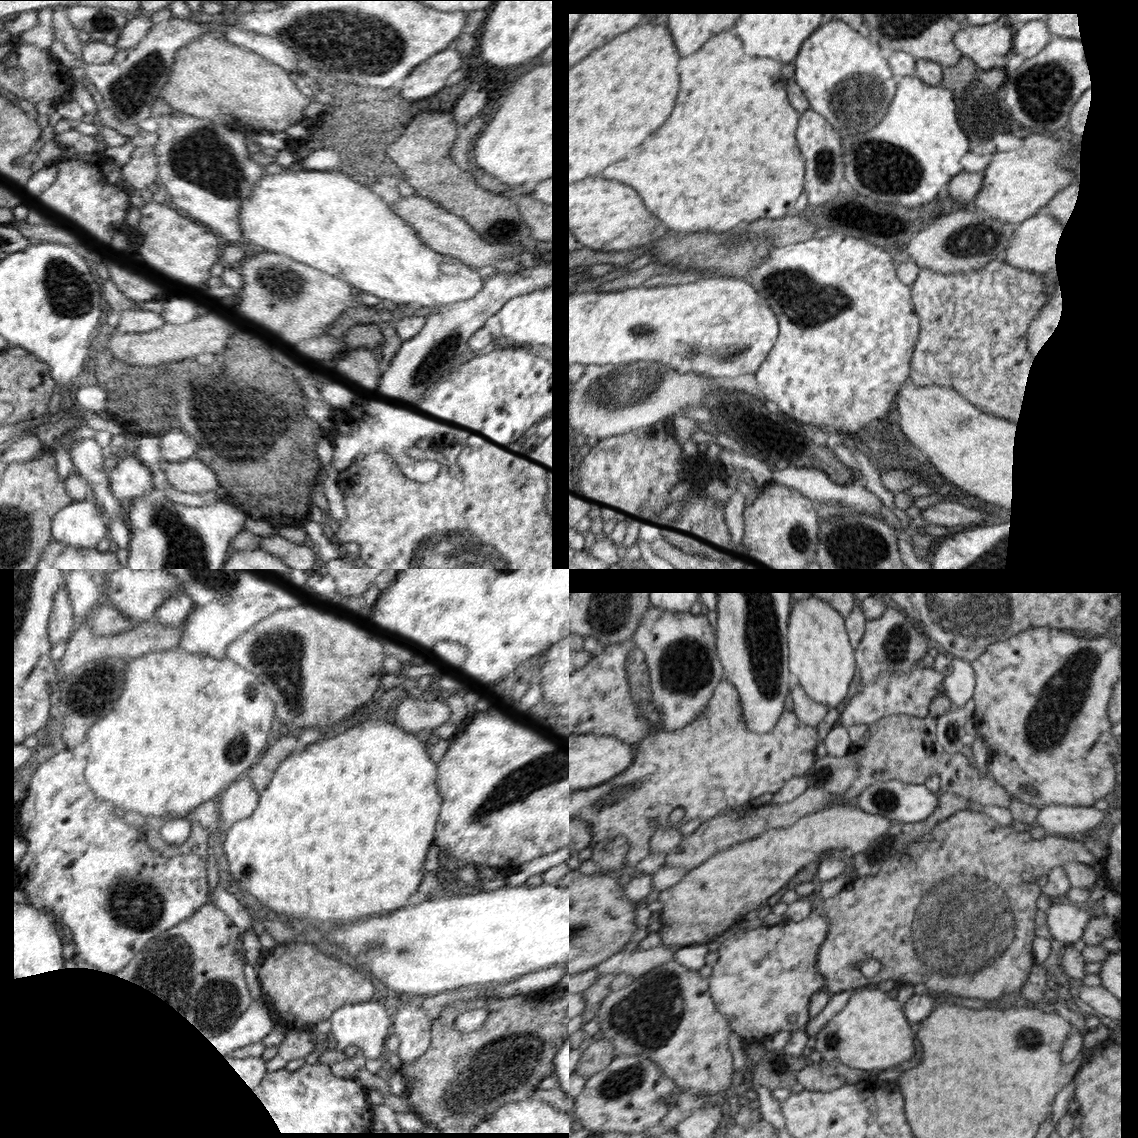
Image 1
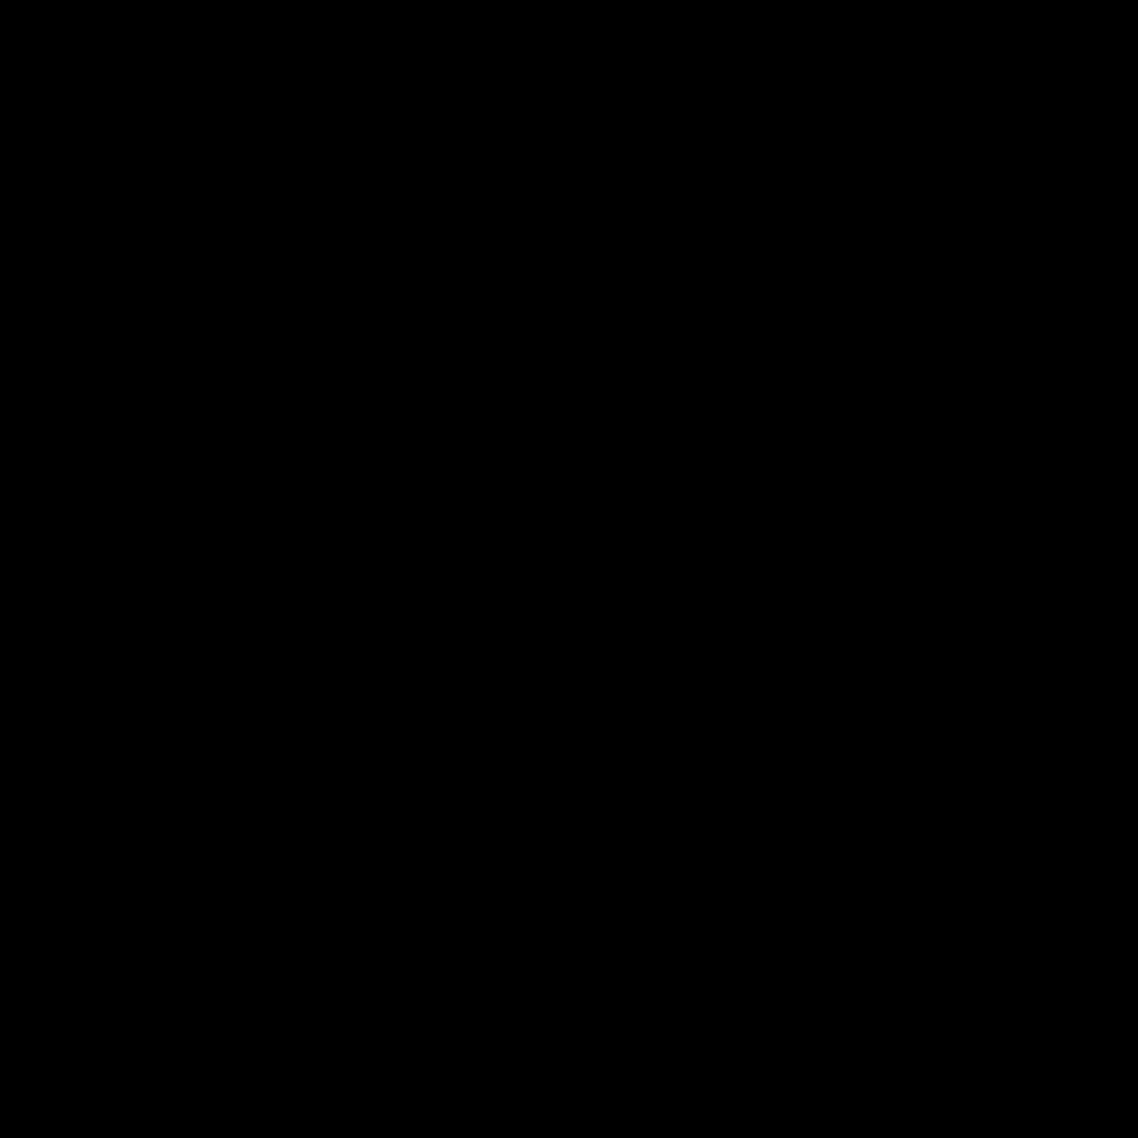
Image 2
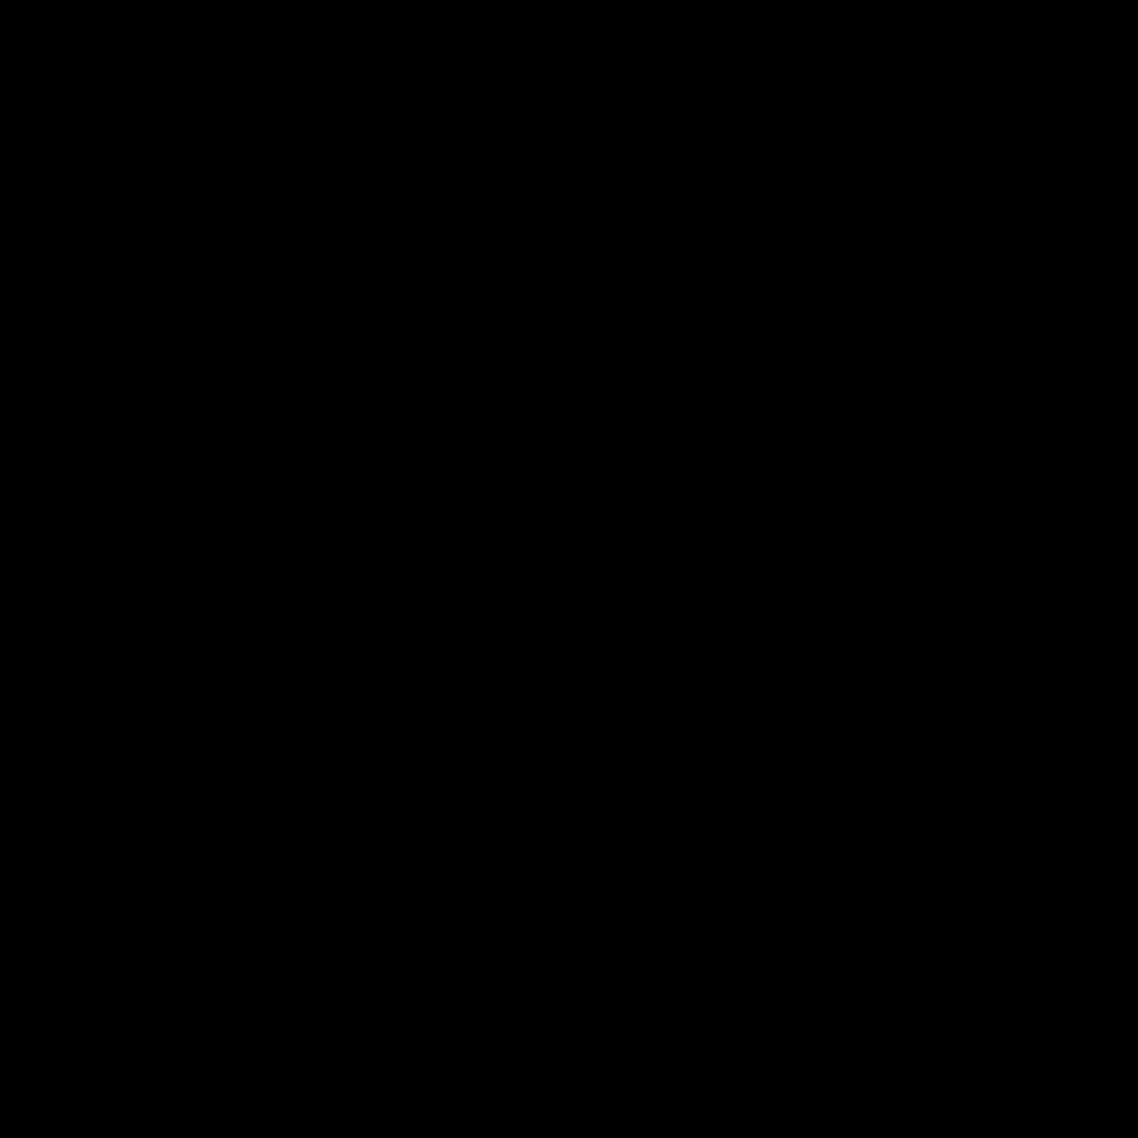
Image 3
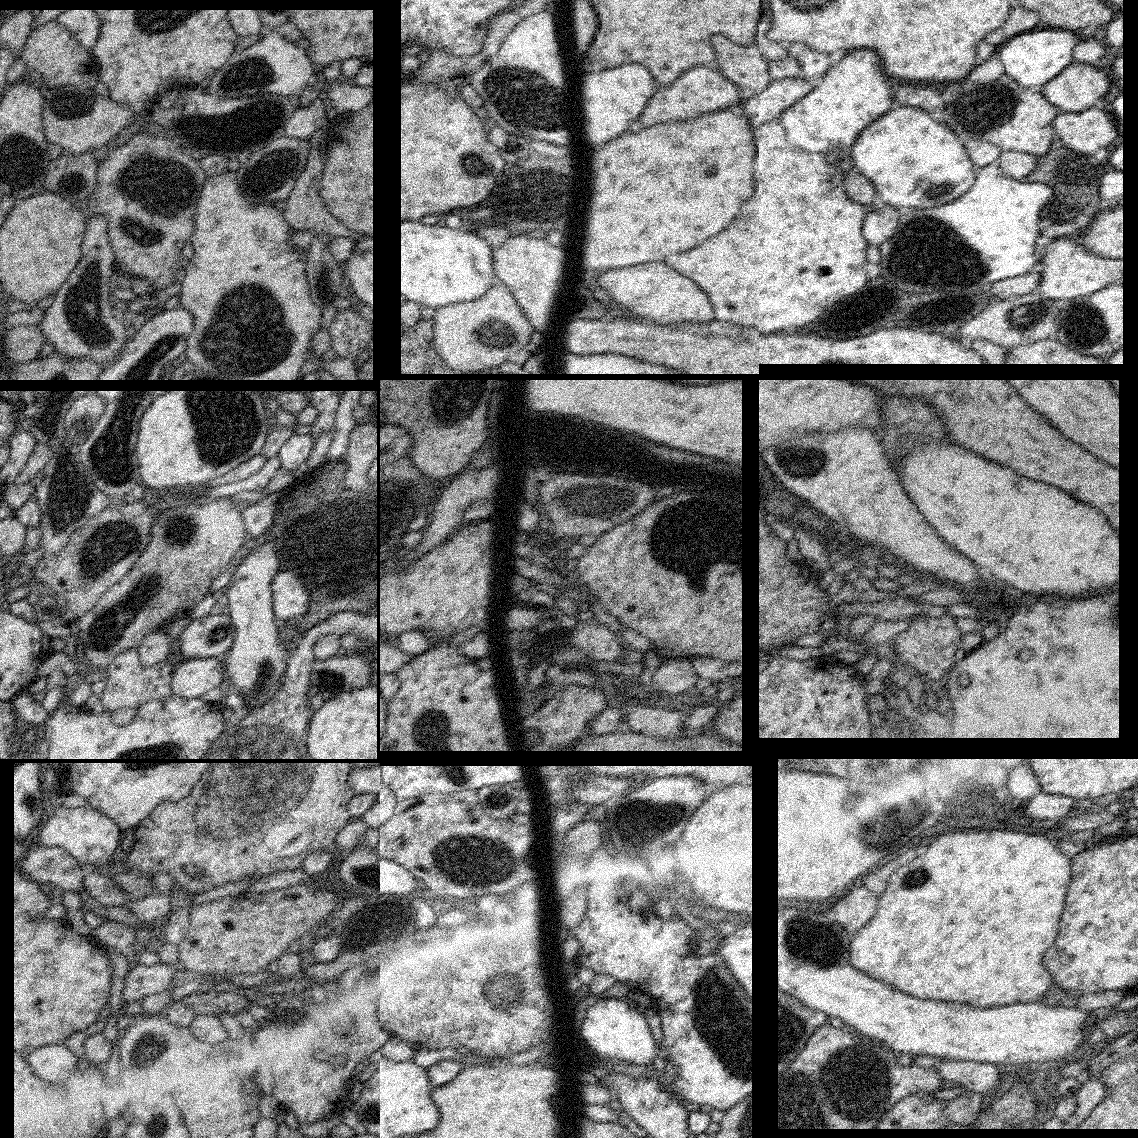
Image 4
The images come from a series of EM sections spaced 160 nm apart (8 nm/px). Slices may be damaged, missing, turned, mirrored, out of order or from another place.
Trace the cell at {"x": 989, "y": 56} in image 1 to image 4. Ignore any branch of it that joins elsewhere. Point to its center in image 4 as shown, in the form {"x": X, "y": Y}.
{"x": 1088, "y": 132}

